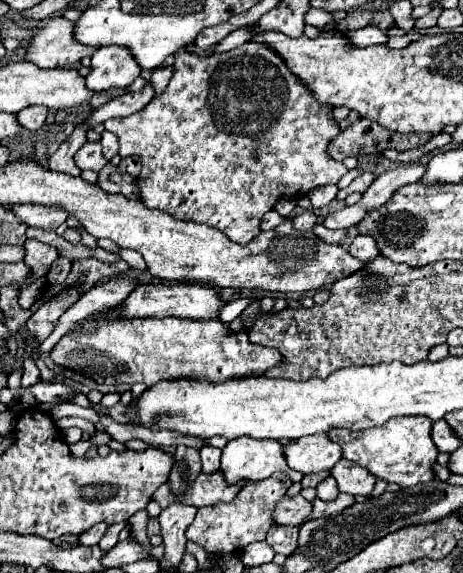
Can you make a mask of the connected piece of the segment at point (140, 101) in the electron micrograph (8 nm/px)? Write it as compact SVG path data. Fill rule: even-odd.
M147 80L145 86L139 92L129 92L125 96L119 96L119 98L107 102L99 110L93 110L93 114L89 118L85 118L85 122L89 122L89 126L93 128L95 124L101 124L101 122L105 122L109 118L115 118L115 116L135 114L141 108L145 108L153 100L153 96L155 96L153 84L151 84L151 80Z

